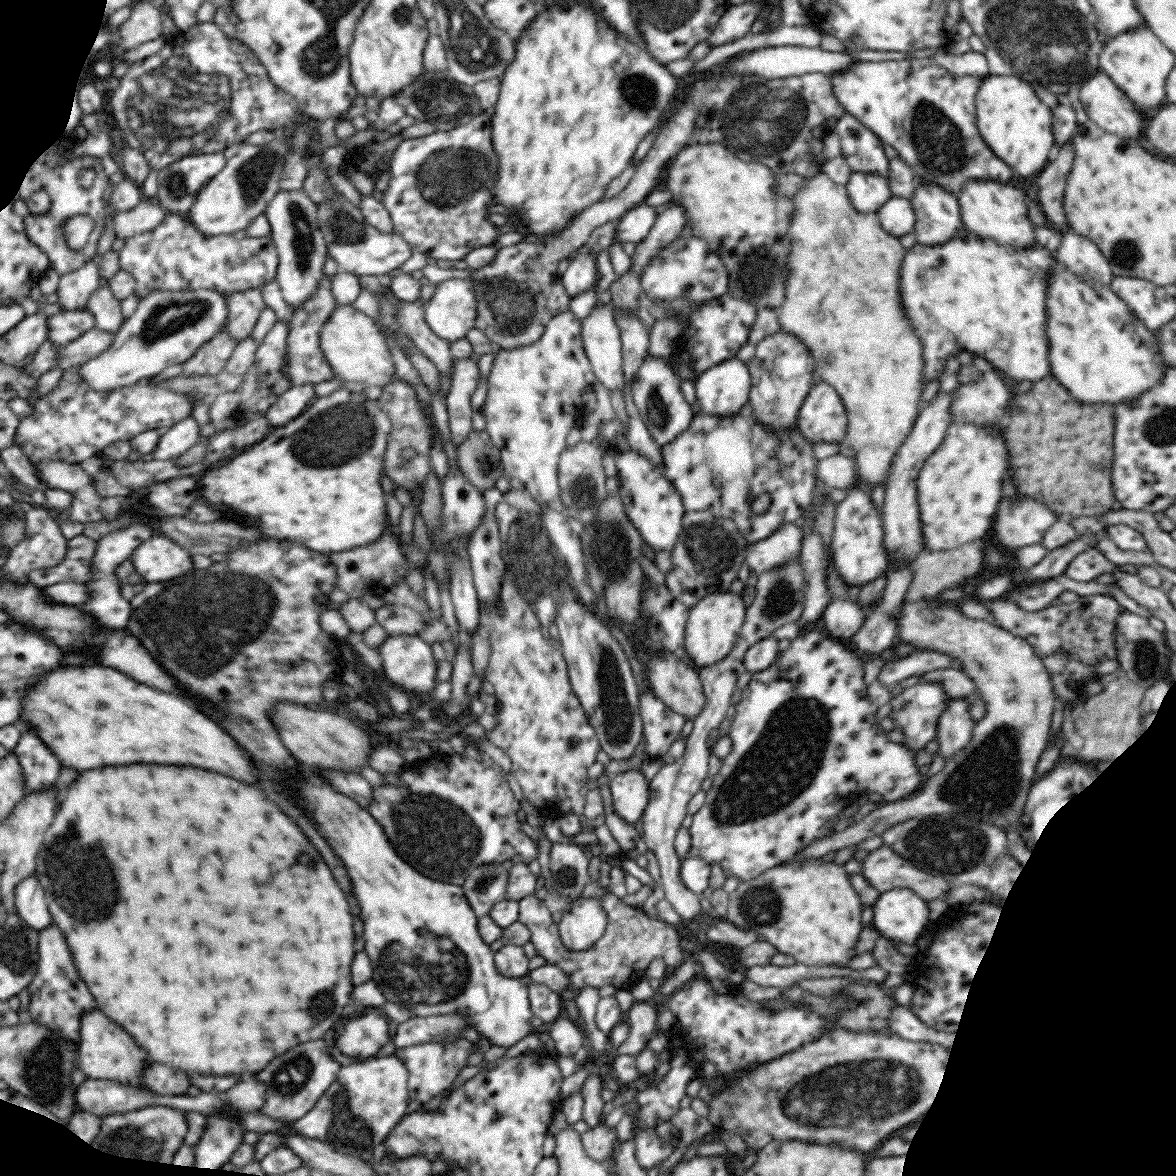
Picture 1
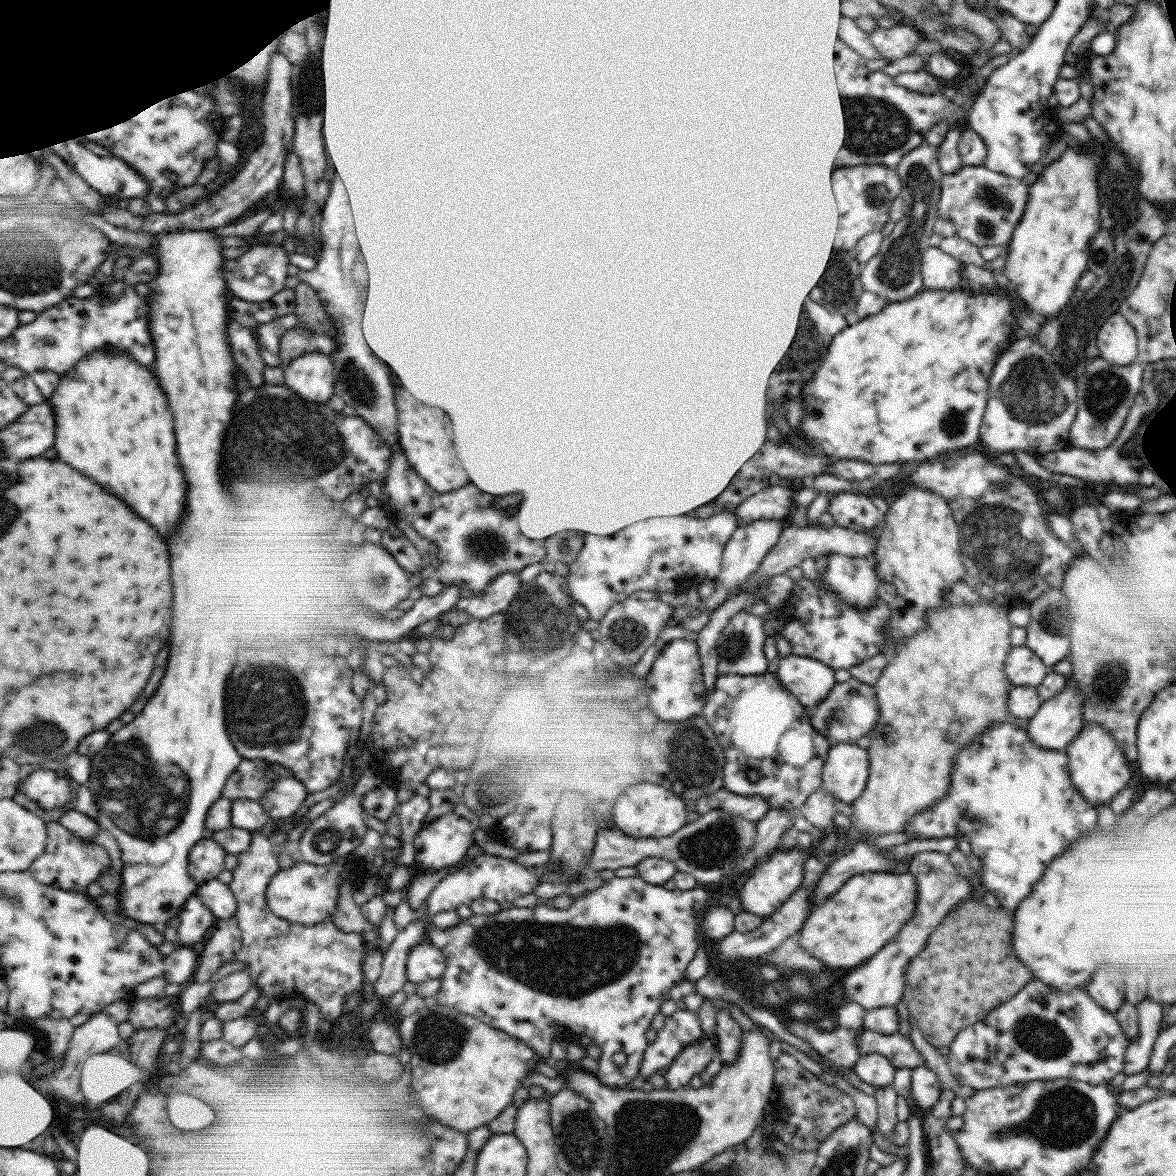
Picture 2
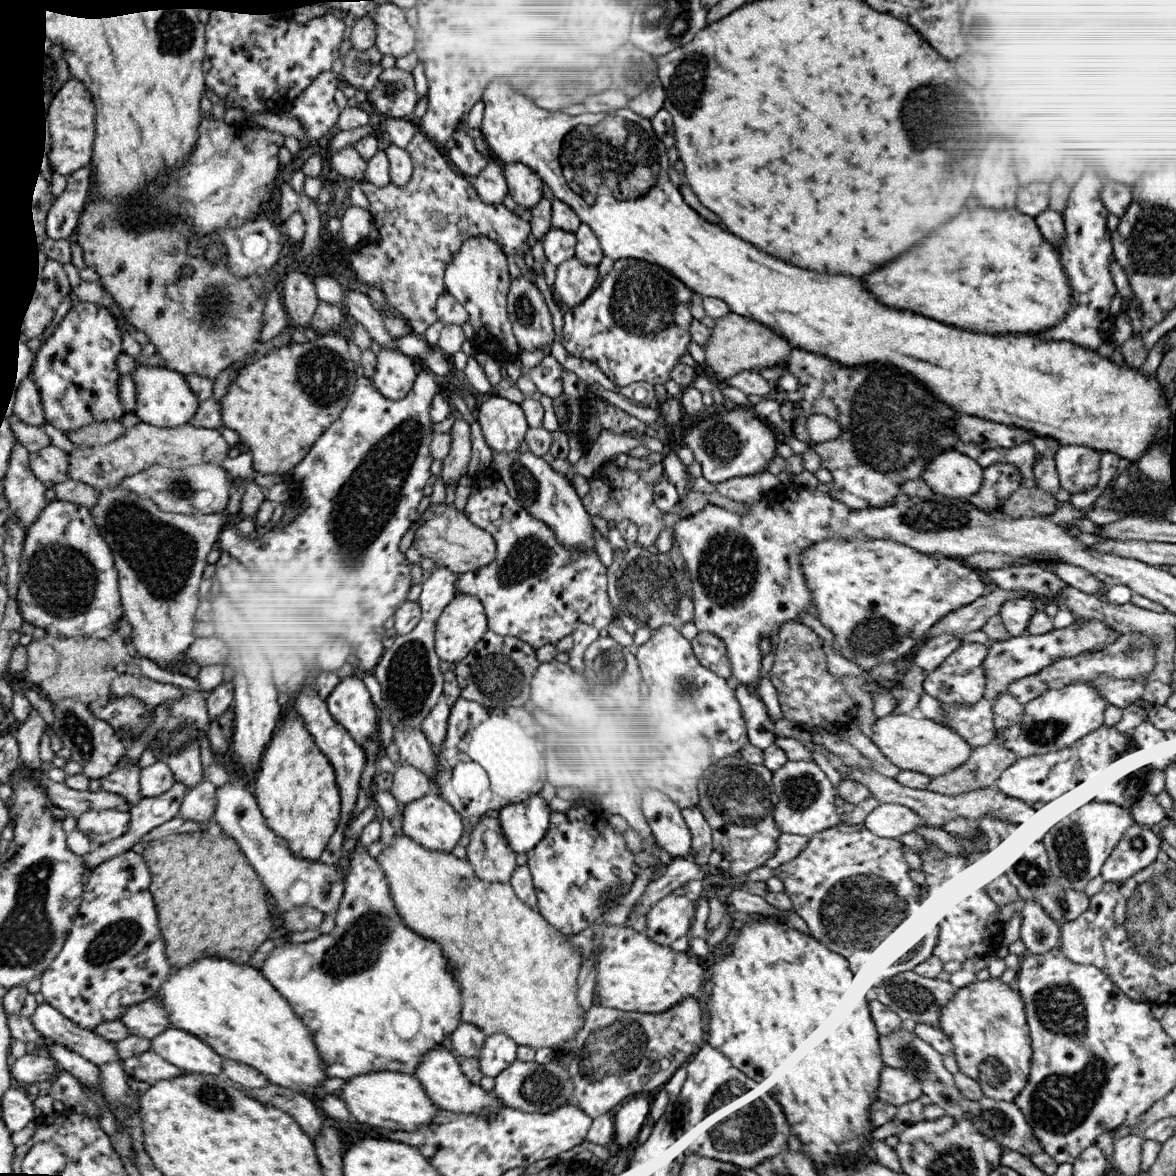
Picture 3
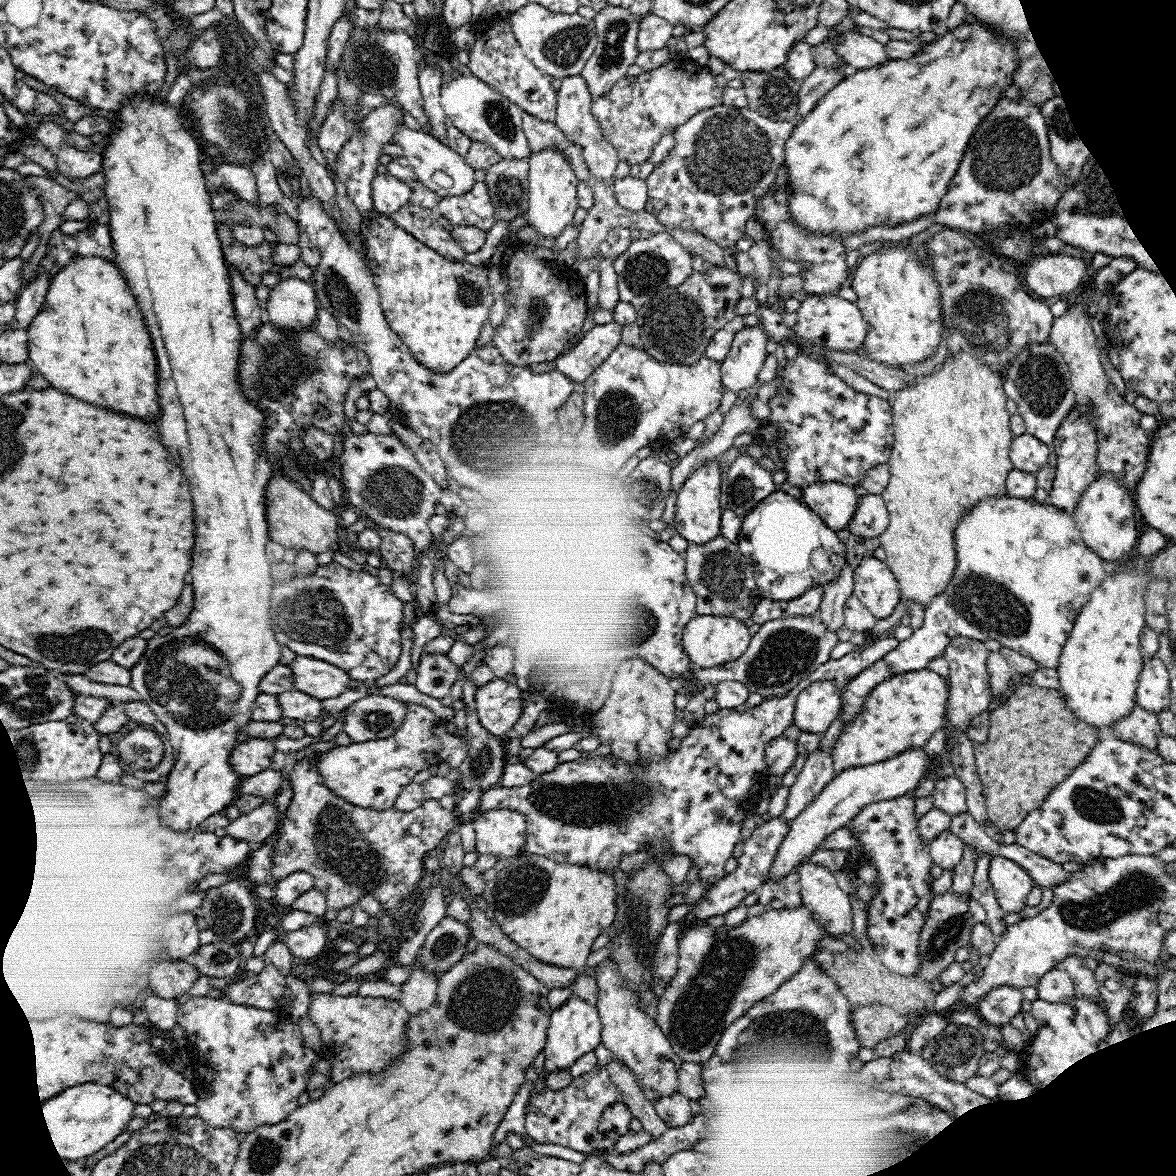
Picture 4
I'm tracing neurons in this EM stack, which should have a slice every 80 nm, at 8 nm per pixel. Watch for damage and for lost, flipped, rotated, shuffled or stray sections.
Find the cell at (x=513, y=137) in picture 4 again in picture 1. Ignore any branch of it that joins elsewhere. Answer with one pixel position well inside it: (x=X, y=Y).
(x=164, y=329)

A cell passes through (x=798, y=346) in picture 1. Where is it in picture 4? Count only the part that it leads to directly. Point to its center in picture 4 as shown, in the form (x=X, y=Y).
(x=872, y=516)

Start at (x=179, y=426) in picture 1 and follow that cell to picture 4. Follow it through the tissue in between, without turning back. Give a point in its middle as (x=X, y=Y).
(x=389, y=193)

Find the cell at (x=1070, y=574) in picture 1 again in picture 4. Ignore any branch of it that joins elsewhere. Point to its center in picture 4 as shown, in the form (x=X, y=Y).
(x=945, y=848)

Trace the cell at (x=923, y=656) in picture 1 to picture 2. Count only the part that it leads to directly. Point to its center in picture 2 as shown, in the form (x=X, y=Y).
(x=730, y=1033)

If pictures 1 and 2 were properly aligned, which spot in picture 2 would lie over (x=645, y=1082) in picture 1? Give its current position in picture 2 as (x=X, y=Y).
(x=205, y=1065)

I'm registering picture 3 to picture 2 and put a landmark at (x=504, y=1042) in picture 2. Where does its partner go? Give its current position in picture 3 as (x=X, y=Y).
(x=301, y=437)

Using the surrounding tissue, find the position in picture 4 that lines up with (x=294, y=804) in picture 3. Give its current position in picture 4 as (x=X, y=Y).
(x=917, y=714)

